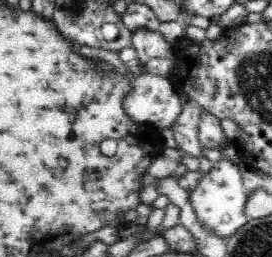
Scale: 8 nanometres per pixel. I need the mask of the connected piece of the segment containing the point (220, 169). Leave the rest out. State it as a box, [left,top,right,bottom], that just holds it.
[190,159,250,237]

